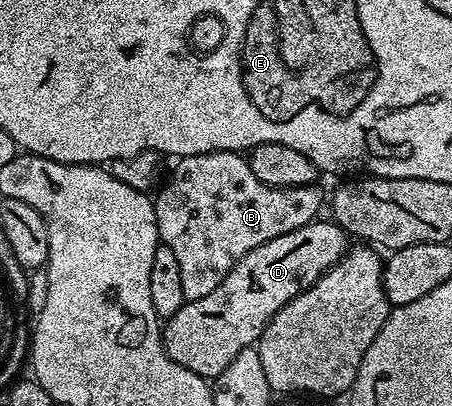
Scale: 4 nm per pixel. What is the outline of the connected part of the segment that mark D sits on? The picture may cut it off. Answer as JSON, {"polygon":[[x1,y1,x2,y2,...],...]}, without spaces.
{"polygon":[[315,221,300,229,292,229,292,233,284,233,280,237,272,237,272,241,264,241,264,245,256,245,244,257,236,261,236,265,208,297,191,299,183,303,181,309,171,319,165,320,162,327,162,348,180,365,192,369,192,373,202,376,207,381,217,380,224,369,234,360,240,349,257,344,262,330,270,323,271,317,288,301,292,301,301,291,306,291,325,273,332,264,342,258,348,247,348,236,342,226,333,221]]}

